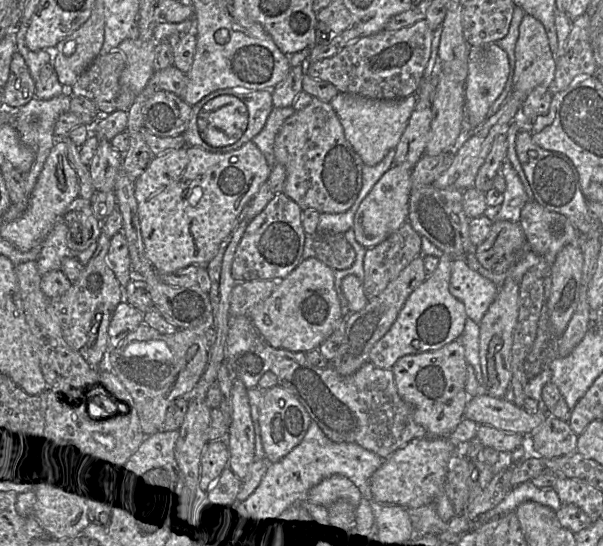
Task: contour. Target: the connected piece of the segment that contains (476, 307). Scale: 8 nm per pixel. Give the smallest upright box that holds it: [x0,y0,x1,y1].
[449,259,498,325]

